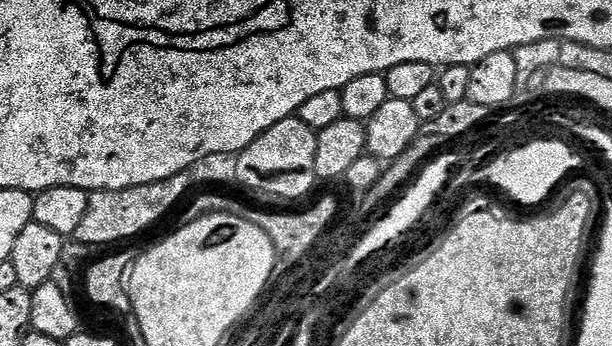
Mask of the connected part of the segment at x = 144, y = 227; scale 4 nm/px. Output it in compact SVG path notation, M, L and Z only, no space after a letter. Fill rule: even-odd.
M215 154L198 160L190 168L178 172L161 182L138 184L121 190L93 190L88 195L88 208L82 224L78 224L74 238L84 246L108 246L111 242L124 242L136 238L156 226L191 190L199 186L224 186L238 179L238 160L234 154Z

